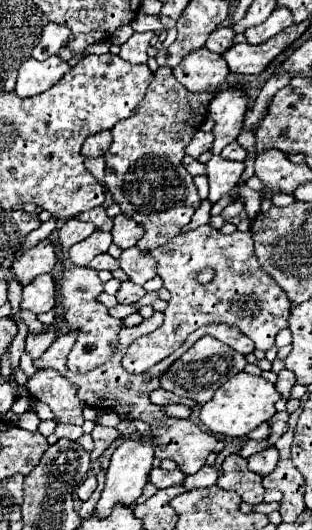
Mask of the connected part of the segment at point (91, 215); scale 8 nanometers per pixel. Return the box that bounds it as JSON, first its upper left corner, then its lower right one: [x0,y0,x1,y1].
[76,207,112,231]

